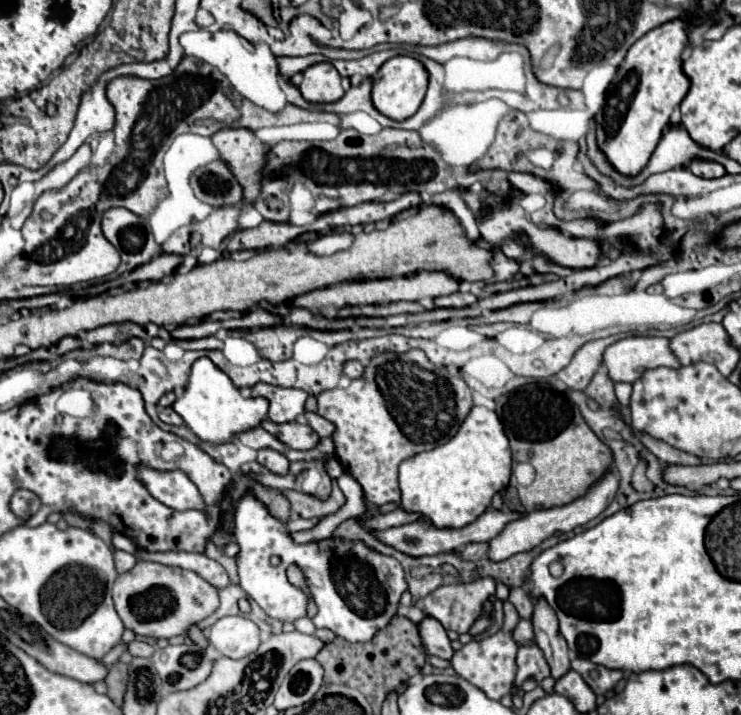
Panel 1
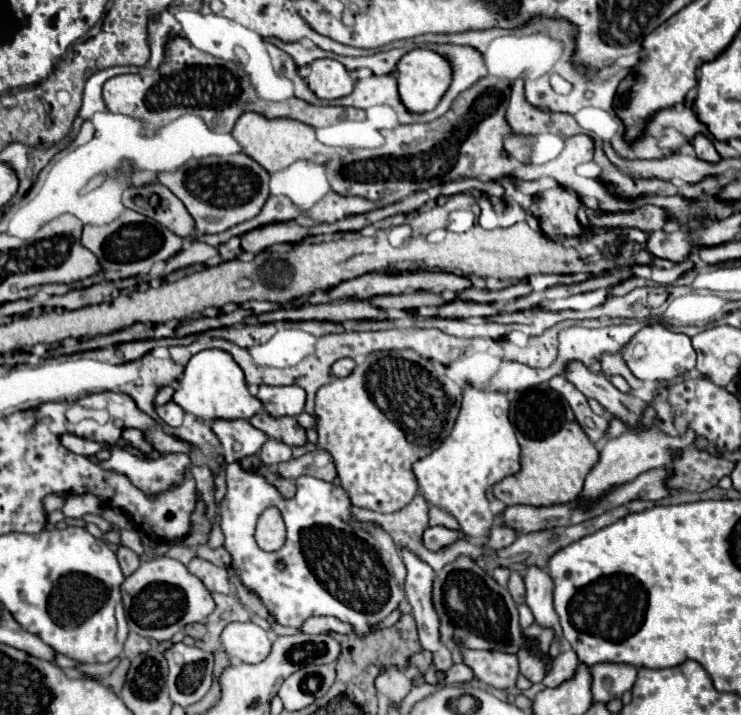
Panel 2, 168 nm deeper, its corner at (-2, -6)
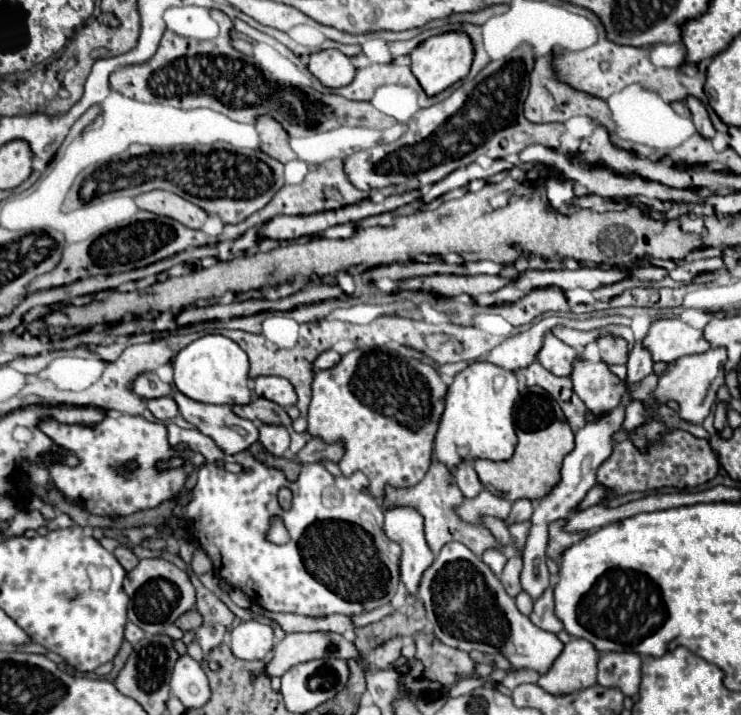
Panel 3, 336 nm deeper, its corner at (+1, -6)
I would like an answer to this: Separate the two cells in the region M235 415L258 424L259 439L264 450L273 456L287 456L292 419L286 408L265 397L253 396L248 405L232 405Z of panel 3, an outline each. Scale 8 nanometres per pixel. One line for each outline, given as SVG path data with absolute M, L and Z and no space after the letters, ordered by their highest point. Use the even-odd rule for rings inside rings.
M253 396L248 405L232 405L231 410L235 415L255 424L285 425L290 428L292 422L286 408L265 397Z
M258 424L259 439L264 450L273 456L287 456L290 446L290 430L285 425Z

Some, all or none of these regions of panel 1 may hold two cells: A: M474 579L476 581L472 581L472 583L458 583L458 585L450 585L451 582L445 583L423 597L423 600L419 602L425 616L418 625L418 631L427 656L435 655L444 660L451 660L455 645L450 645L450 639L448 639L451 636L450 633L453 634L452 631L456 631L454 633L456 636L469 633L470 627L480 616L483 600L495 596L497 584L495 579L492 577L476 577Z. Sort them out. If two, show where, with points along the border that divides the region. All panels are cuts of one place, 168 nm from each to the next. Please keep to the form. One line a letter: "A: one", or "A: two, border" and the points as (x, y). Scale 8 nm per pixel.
A: two, border (425, 615), (433, 616), (449, 633)

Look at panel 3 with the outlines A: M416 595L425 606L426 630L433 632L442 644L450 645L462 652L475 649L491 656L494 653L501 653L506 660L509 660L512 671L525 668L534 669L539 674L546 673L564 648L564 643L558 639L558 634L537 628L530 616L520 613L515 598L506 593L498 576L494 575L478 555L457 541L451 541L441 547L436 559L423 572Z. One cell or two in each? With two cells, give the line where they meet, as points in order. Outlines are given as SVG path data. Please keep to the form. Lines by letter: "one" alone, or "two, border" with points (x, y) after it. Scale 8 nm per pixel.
A: one

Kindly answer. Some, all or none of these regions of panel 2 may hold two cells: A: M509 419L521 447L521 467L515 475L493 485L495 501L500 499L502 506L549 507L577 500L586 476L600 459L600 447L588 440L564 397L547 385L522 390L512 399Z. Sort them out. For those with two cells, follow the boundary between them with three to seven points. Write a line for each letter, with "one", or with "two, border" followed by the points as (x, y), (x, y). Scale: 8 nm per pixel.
A: one

